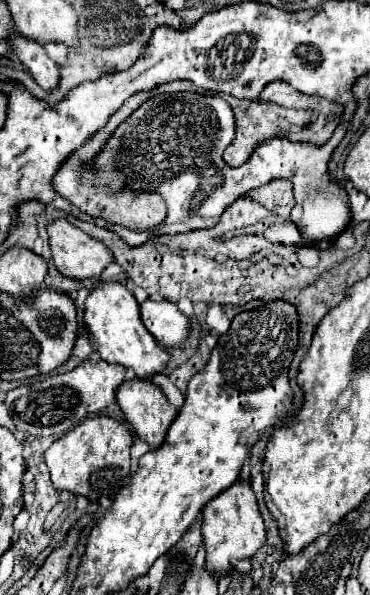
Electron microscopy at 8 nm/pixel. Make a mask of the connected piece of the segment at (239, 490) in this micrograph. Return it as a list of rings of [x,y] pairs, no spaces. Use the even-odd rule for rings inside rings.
[[[235,483],[229,489],[225,489],[221,495],[217,495],[205,509],[203,509],[203,525],[201,525],[201,533],[203,533],[203,543],[207,549],[207,559],[205,565],[207,569],[211,569],[211,573],[215,573],[215,579],[221,577],[233,577],[235,573],[239,573],[233,567],[233,557],[235,559],[251,559],[259,545],[265,543],[265,525],[263,525],[263,517],[257,509],[257,499],[249,487],[249,483]]]

